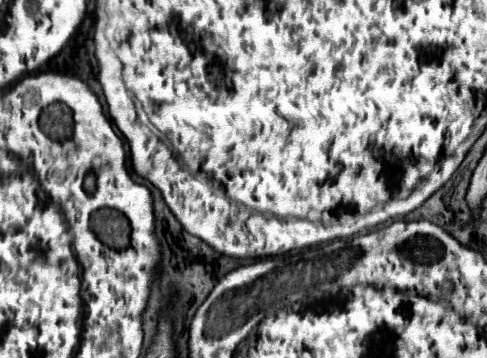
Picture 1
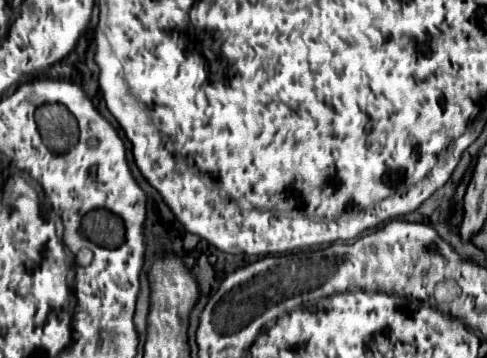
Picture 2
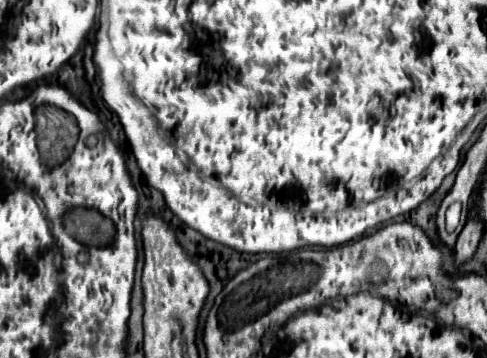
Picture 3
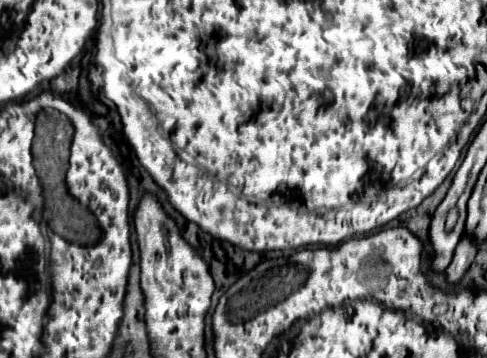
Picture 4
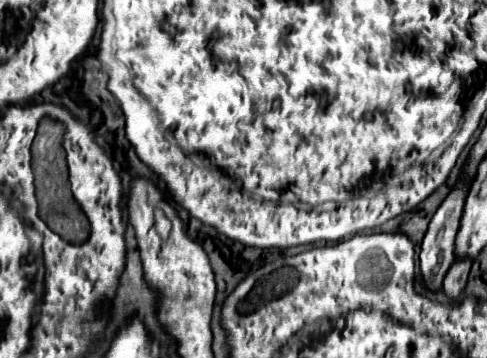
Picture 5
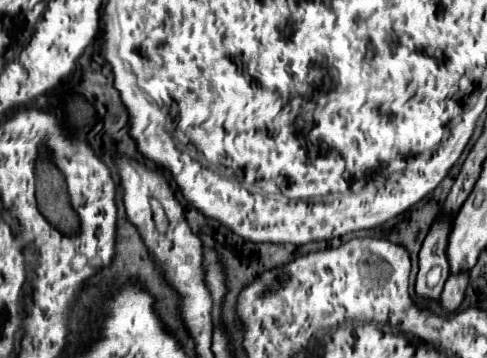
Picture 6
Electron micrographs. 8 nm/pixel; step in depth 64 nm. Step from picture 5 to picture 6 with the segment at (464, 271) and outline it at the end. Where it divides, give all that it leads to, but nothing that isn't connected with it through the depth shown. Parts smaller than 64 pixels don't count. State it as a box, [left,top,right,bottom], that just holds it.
[440,274,468,312]

